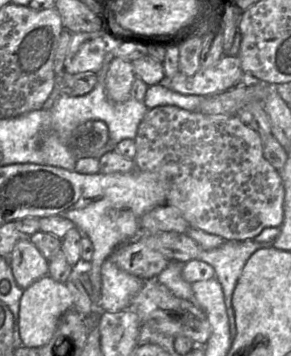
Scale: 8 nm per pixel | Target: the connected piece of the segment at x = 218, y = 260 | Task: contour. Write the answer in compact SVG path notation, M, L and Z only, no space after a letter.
M251 239L225 240L216 248L203 250L197 257L198 260L206 262L214 268L215 278L222 286L232 339L236 335L232 296L237 281L251 255L259 249L272 246L273 242L258 243Z

